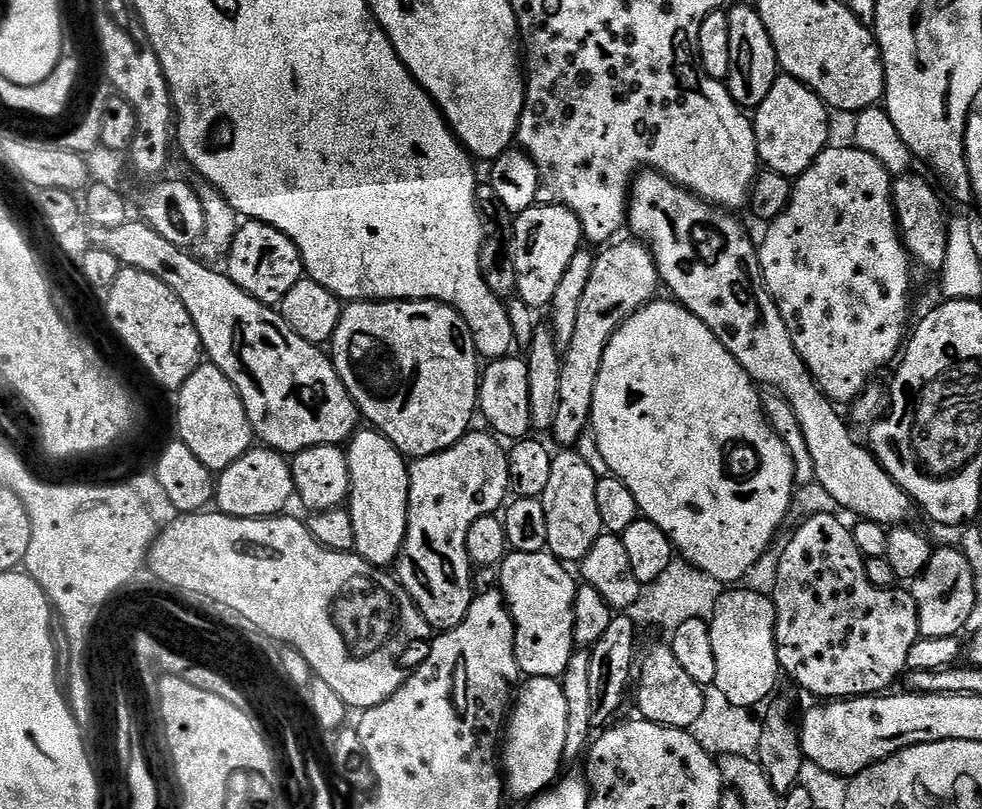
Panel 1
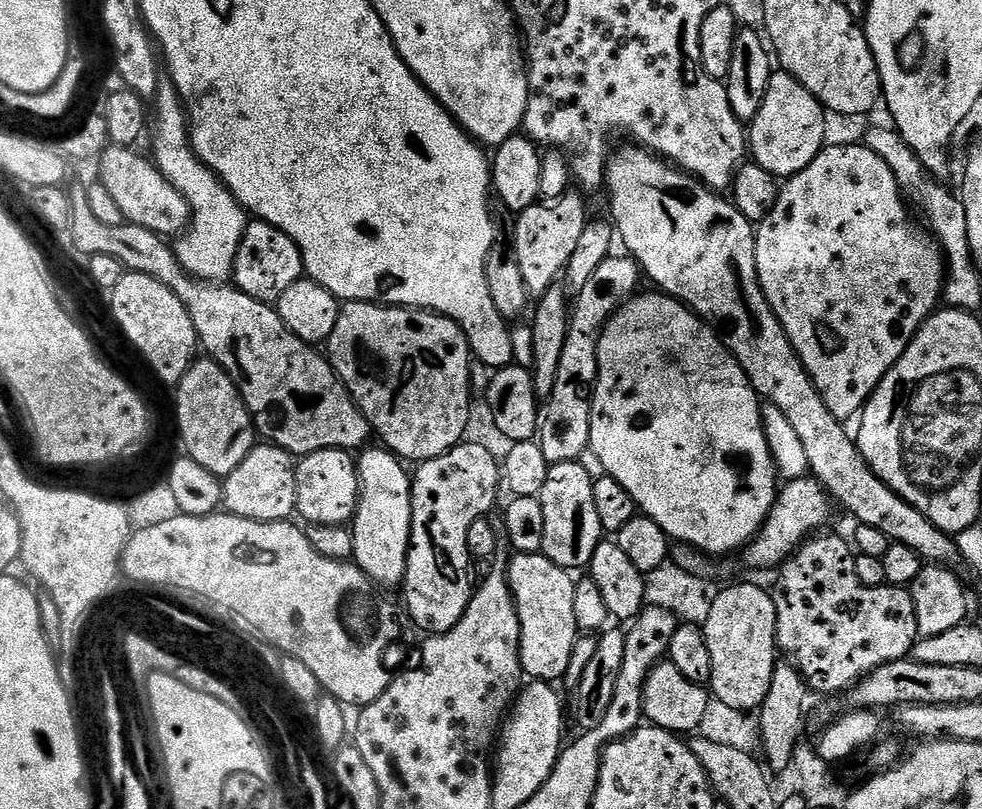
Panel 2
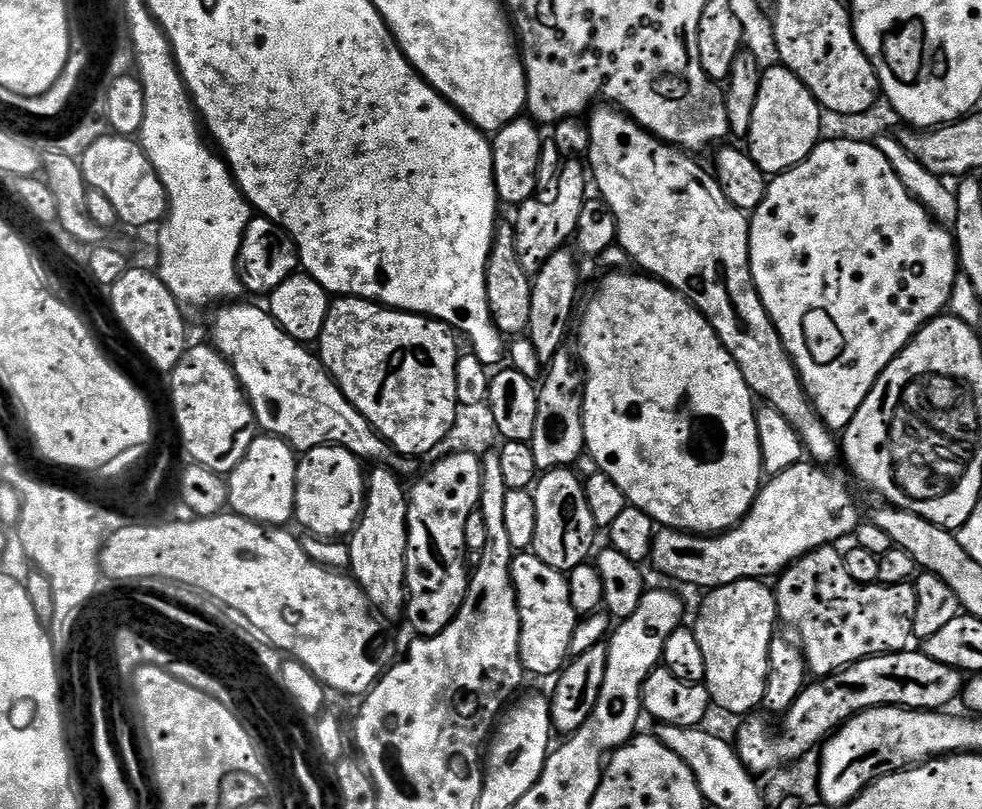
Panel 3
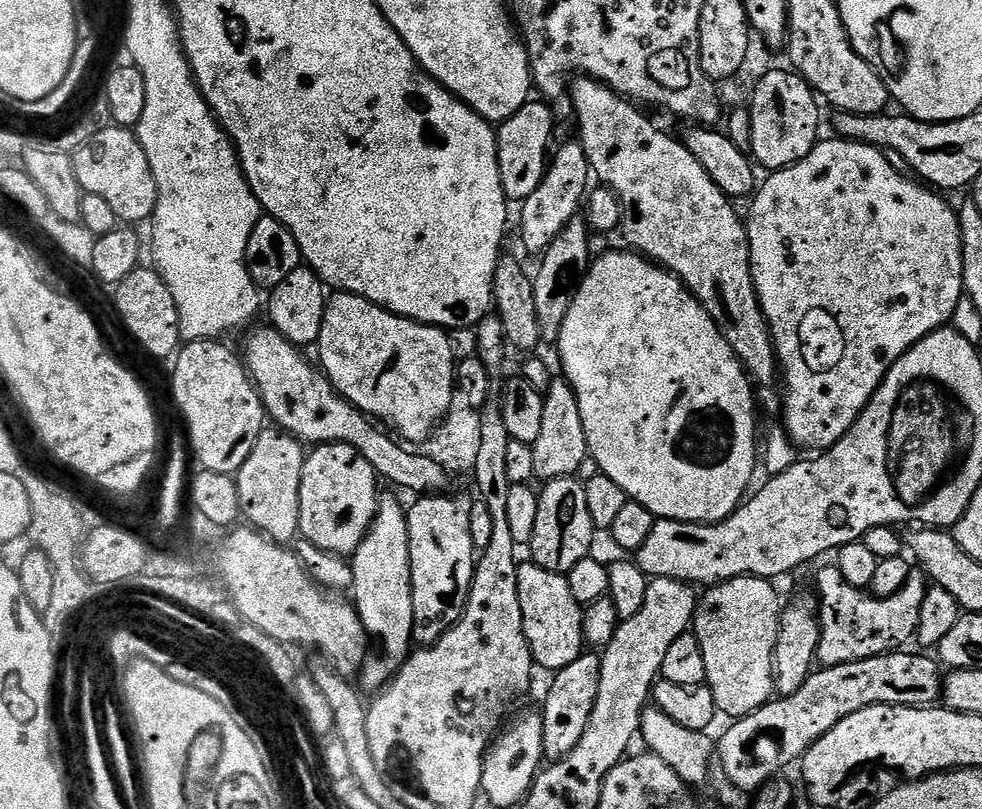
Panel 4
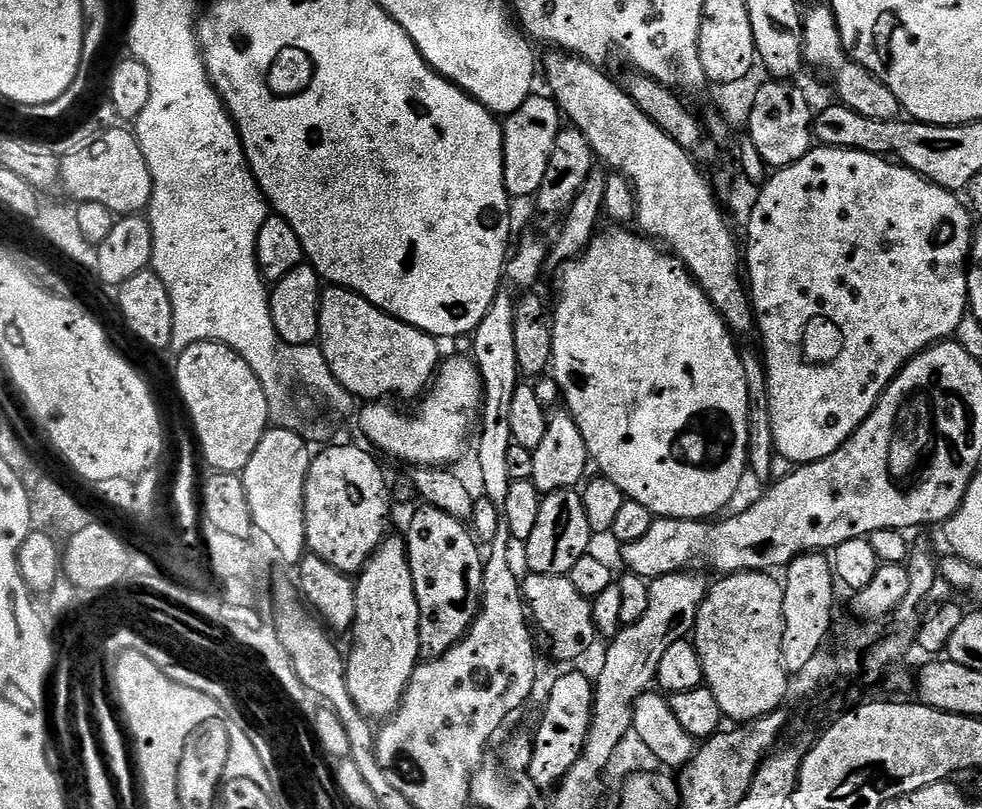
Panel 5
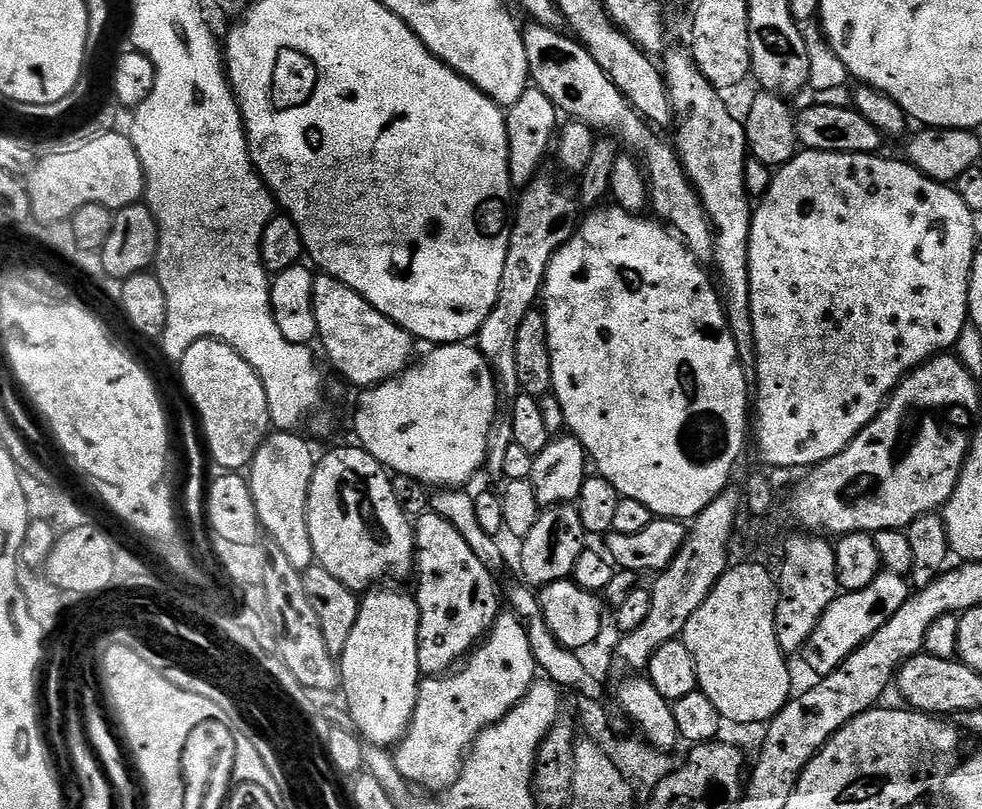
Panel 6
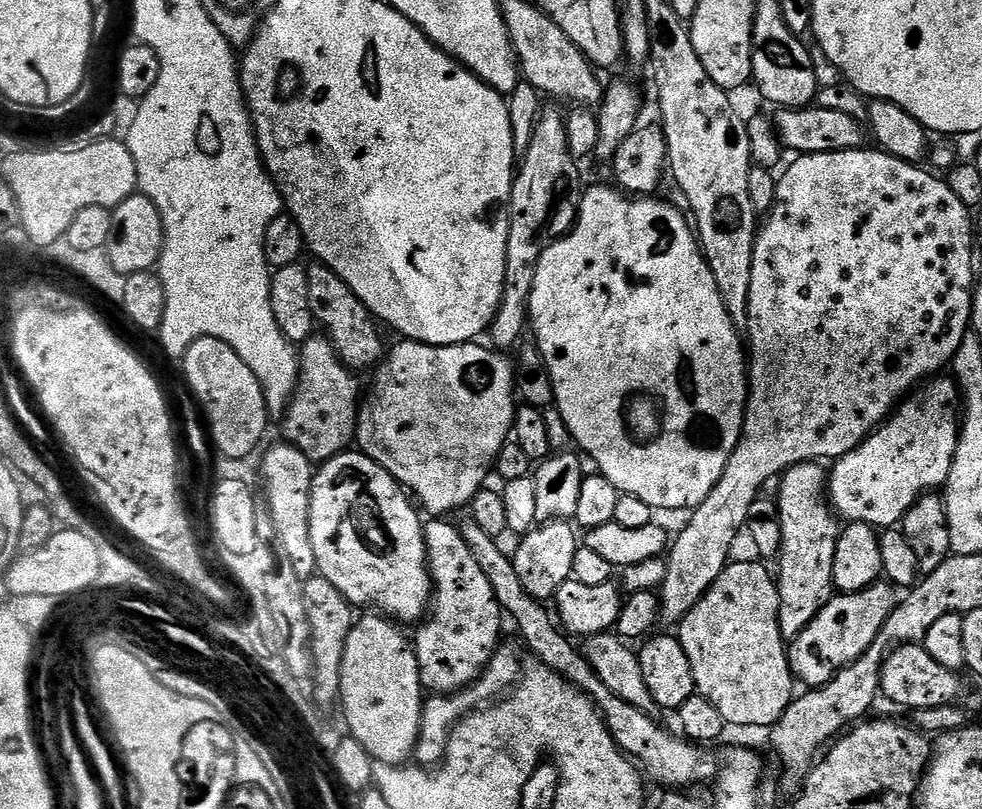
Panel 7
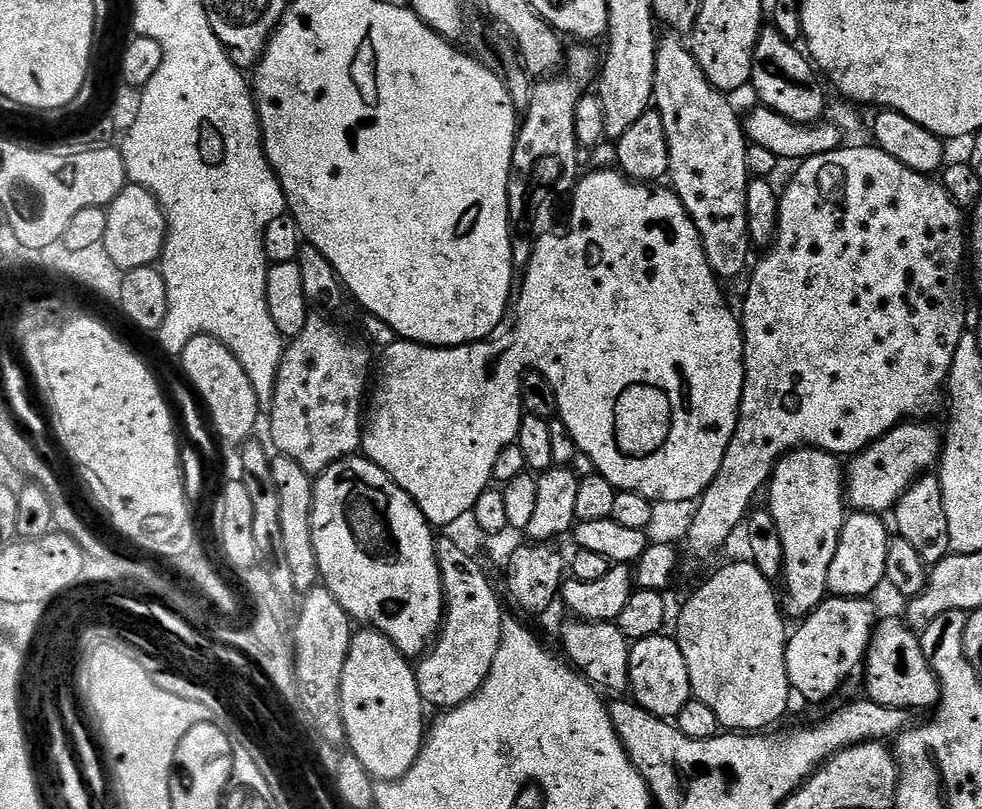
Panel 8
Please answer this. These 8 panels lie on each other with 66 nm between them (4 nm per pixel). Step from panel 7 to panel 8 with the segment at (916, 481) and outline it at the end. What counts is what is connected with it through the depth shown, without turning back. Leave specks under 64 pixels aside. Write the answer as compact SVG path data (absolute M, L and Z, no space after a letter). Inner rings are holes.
M905 422L898 425L897 428L891 428L883 438L875 440L863 452L851 457L852 465L849 463L846 468L846 500L855 511L877 514L891 513L905 490L918 477L937 467L942 451L941 433L936 433L928 424L920 423L924 422Z

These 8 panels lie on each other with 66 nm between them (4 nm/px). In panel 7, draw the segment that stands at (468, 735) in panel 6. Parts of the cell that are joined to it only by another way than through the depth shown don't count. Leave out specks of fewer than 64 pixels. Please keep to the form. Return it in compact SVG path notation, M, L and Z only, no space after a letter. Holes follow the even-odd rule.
M497 651L488 668L472 683L471 688L455 694L432 694L423 701L420 714L420 739L416 742L415 759L424 766L436 766L444 759L444 747L448 745L448 737L453 728L468 715L469 712L503 697L519 681L522 675L522 660L512 652Z

